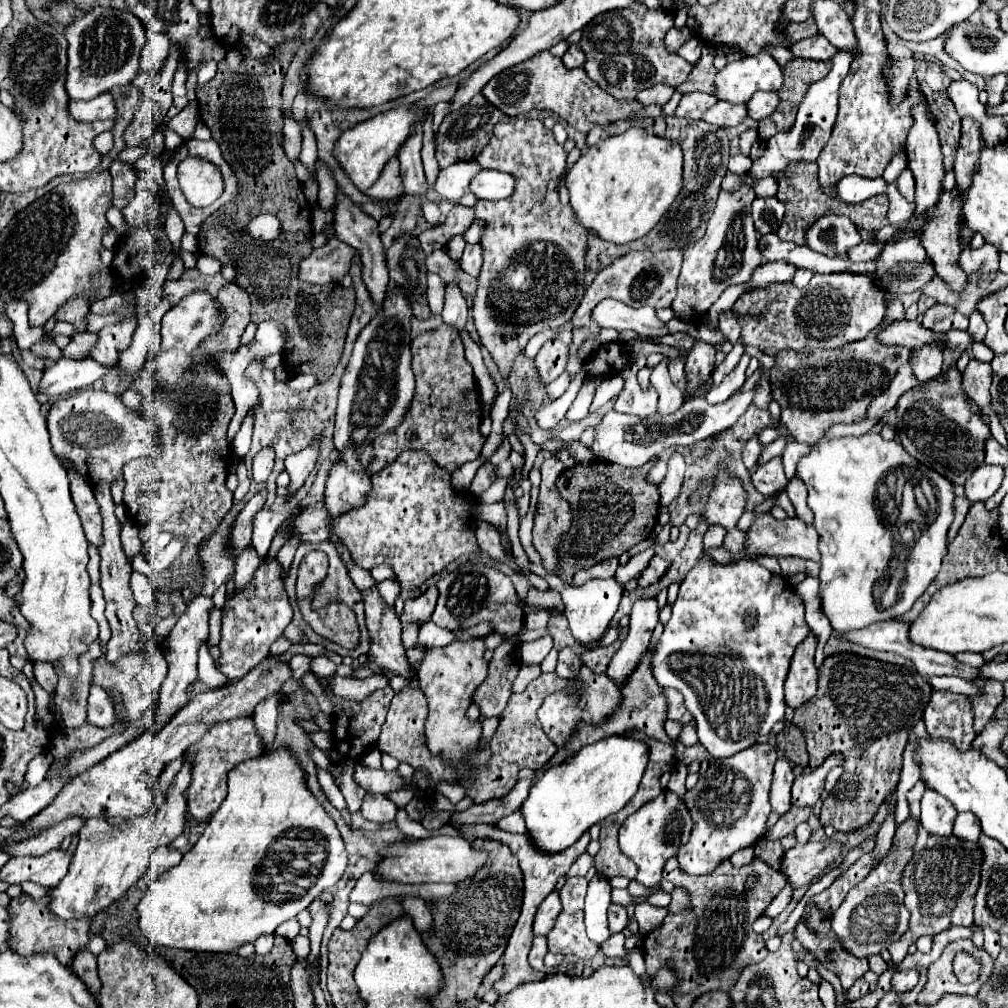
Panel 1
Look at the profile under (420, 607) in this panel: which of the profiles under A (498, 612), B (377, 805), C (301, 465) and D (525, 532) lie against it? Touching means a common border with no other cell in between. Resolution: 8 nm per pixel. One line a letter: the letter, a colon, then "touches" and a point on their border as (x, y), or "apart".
A: touches (436, 601)
B: apart
C: apart
D: apart

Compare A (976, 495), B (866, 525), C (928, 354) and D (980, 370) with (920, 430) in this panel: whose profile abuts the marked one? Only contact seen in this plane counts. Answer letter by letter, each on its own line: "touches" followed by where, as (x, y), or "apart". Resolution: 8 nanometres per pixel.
A: touches (972, 474)
B: touches (906, 450)
C: touches (932, 378)
D: touches (964, 391)

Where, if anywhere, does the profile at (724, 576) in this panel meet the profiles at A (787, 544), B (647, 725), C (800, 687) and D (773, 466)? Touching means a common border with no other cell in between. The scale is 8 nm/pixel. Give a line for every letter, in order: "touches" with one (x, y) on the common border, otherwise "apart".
A: touches (749, 559)
B: touches (652, 672)
C: touches (789, 668)
D: apart

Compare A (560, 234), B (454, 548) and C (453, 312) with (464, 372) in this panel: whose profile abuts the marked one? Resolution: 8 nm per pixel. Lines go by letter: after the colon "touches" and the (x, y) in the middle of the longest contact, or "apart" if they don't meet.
A: touches (482, 447)
B: touches (418, 450)
C: touches (452, 327)

